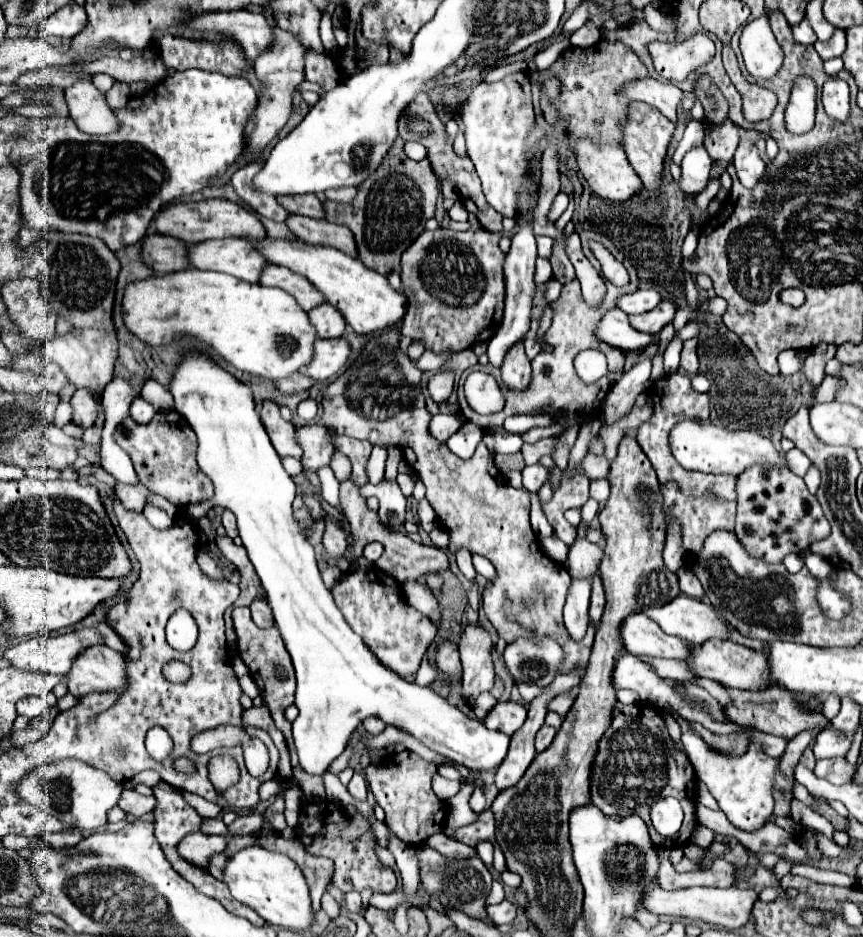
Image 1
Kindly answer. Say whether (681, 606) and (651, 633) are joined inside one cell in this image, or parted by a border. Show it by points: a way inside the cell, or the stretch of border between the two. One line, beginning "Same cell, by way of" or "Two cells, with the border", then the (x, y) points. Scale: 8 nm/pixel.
Two cells, with the border (643, 612), (656, 621), (666, 633), (677, 635), (693, 646)

